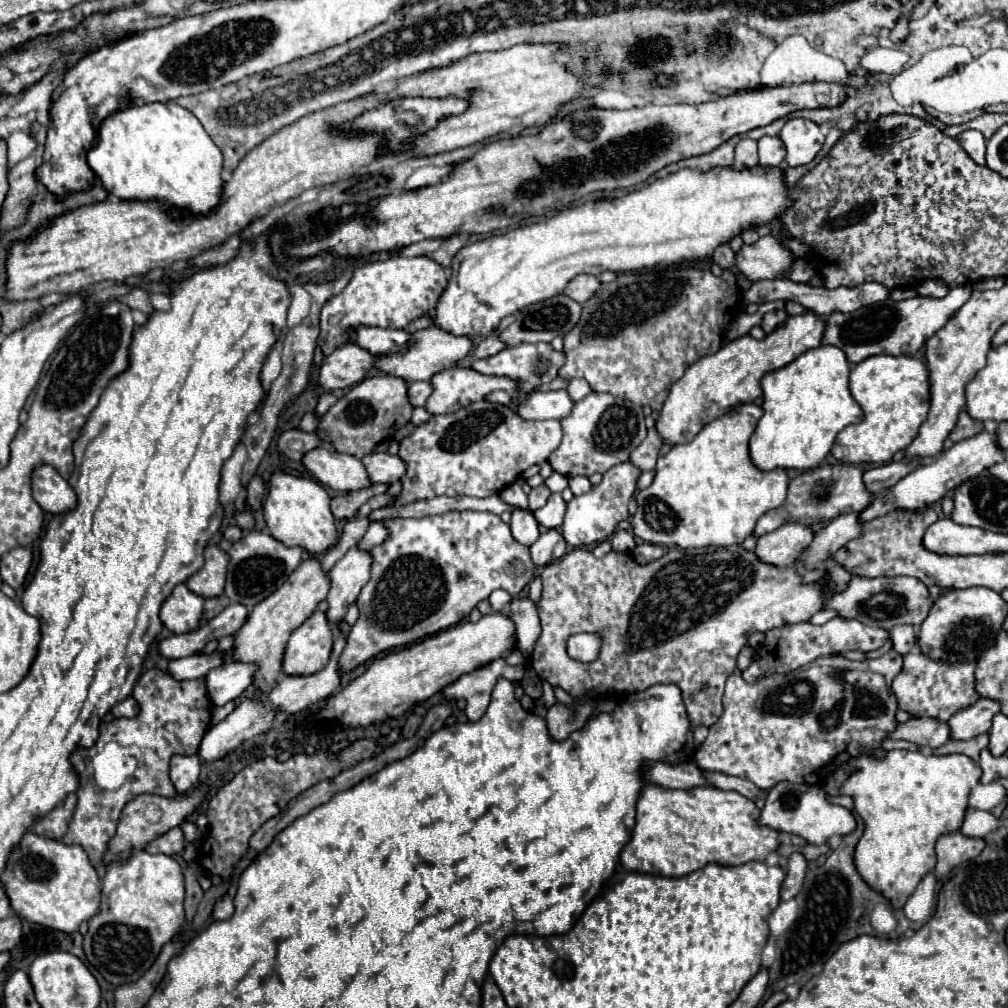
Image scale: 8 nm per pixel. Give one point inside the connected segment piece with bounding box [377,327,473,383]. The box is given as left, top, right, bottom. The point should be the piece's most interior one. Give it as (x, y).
(432, 350)

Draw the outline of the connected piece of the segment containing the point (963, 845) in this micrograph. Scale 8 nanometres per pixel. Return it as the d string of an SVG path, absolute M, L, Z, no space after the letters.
M955 831L941 835L935 849L937 849L937 867L935 867L937 877L945 877L959 863L975 859L985 849L985 841L965 837L961 831Z

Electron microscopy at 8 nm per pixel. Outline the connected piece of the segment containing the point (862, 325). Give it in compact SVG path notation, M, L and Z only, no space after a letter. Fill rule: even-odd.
M959 285L949 291L943 299L933 297L911 297L903 301L881 301L871 307L861 307L853 313L831 313L827 317L827 329L823 343L841 347L851 363L861 363L873 355L913 355L929 337L933 337L945 323L963 307L971 297L971 285ZM867 319L867 323L865 323Z

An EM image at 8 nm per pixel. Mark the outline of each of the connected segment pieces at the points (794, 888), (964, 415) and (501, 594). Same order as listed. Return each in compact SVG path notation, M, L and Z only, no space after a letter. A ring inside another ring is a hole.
M793 853L789 857L787 877L785 877L783 887L781 887L781 901L789 901L789 899L793 899L801 891L803 879L805 879L805 871L807 871L805 857L801 853Z
M963 409L963 411L959 413L959 421L957 421L957 425L955 425L955 429L951 431L949 437L957 443L957 441L969 439L969 437L973 437L973 435L977 435L977 433L981 433L981 431L983 431L983 423L971 419L971 415Z
M497 589L497 591L493 591L493 593L491 593L489 601L491 601L491 607L493 607L493 611L503 611L505 607L509 607L511 595L509 595L507 591L503 591L503 589Z

